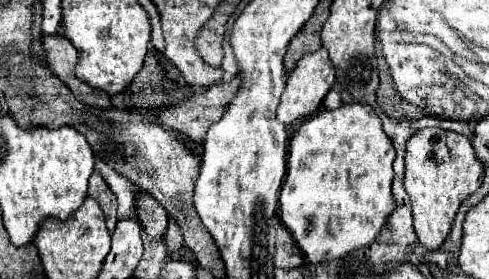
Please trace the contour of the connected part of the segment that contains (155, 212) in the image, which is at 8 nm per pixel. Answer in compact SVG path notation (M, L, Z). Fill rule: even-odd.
M148 193L136 195L136 207L138 207L138 217L140 217L140 223L146 231L146 235L152 239L158 239L158 241L164 239L164 233L168 227L166 209Z

